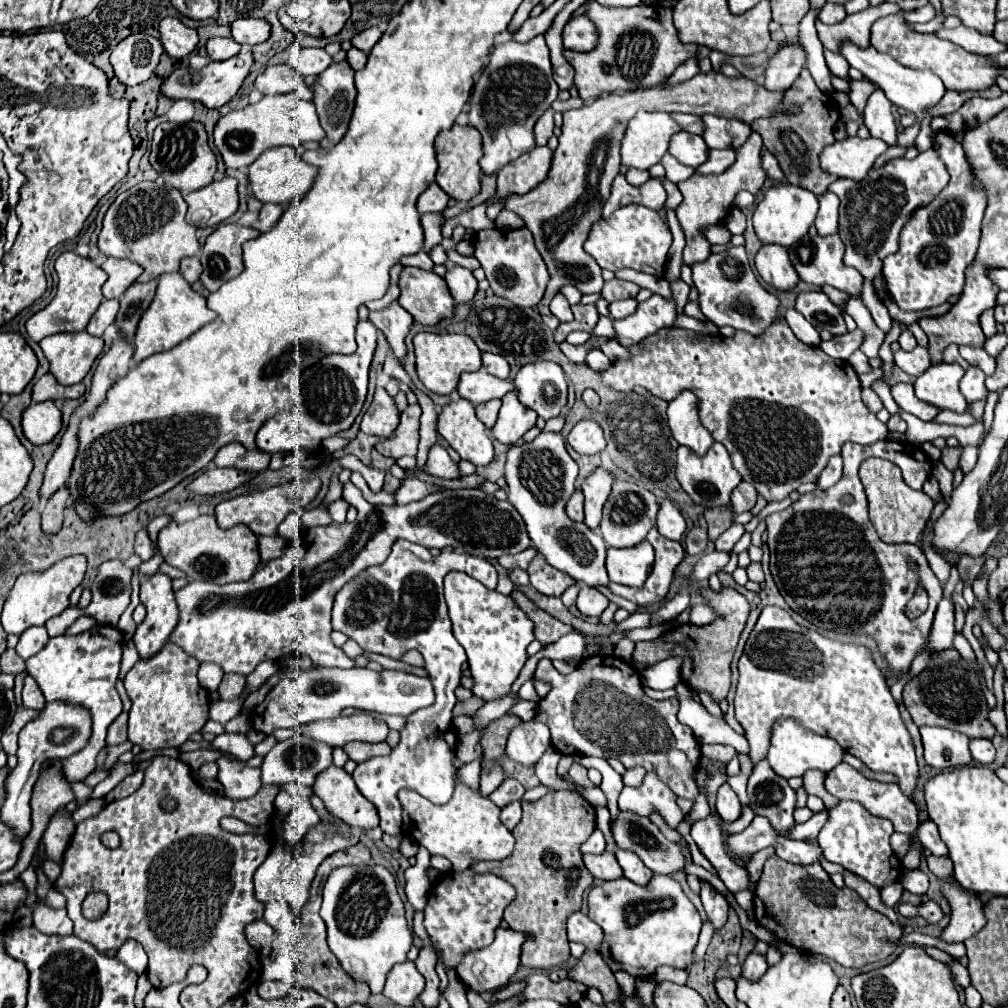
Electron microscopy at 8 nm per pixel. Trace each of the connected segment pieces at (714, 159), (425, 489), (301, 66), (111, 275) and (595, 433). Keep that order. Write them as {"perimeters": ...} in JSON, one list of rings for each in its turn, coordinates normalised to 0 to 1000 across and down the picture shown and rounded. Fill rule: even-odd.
{"perimeters":[[[[704,149],[702,159],[692,167],[694,173],[714,173],[730,159],[730,149]]],[[[407,474],[407,476],[401,476],[399,482],[395,484],[393,496],[395,496],[395,500],[407,500],[407,498],[415,498],[421,492],[425,492],[427,488],[435,488],[435,486],[438,486],[438,482],[433,482],[429,478],[421,478],[415,474]]],[[[298,48],[292,54],[290,65],[300,73],[300,75],[315,75],[319,73],[325,65],[327,65],[329,58],[325,56],[325,52],[321,48]]],[[[105,256],[105,260],[99,266],[107,270],[107,278],[101,286],[103,296],[119,296],[131,284],[131,280],[141,272],[139,262],[119,256]]],[[[575,417],[562,435],[573,450],[593,450],[601,444],[597,425],[589,417]]]]}

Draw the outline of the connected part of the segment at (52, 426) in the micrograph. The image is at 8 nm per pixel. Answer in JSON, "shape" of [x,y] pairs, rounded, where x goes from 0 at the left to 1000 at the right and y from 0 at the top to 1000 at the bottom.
{"shape":[[[54,399],[30,401],[22,409],[22,429],[32,440],[48,440],[62,423],[62,411]]]}

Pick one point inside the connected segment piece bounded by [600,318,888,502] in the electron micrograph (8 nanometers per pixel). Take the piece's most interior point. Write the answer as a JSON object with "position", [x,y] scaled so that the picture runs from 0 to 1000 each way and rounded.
{"position":[776,405]}

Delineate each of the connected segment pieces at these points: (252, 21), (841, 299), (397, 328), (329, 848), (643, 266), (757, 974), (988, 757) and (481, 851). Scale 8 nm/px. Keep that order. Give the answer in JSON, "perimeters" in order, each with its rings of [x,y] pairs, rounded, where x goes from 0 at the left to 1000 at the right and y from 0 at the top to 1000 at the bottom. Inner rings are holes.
{"perimeters":[[[[236,18],[230,24],[230,38],[236,44],[244,44],[244,46],[252,46],[252,44],[260,44],[262,40],[266,40],[268,36],[268,24],[264,20],[256,20],[256,18]]],[[[815,286],[815,290],[837,310],[837,302],[843,298],[843,296],[853,296],[853,292],[851,294],[843,294],[843,292],[833,292],[829,286]]],[[[389,300],[383,308],[367,310],[367,317],[381,329],[385,341],[391,347],[391,353],[395,357],[401,357],[403,355],[403,341],[401,341],[401,337],[403,337],[403,333],[407,329],[409,313],[395,300]]],[[[310,790],[308,796],[310,796],[312,804],[313,804],[315,810],[317,810],[317,815],[315,815],[313,821],[315,821],[317,825],[321,825],[323,833],[321,833],[319,837],[304,837],[304,833],[298,833],[296,839],[292,841],[292,845],[290,845],[290,855],[288,855],[288,859],[286,859],[284,865],[280,867],[280,883],[282,883],[282,891],[284,891],[284,895],[288,897],[294,915],[298,915],[300,901],[304,899],[304,893],[306,893],[306,881],[308,881],[308,877],[310,877],[310,873],[312,873],[312,869],[313,869],[313,861],[319,857],[319,853],[321,853],[323,849],[327,849],[327,847],[331,847],[331,845],[343,843],[343,841],[347,841],[347,839],[351,839],[351,837],[357,835],[355,825],[351,825],[347,831],[341,831],[341,829],[335,825],[333,817],[329,815],[327,808],[323,806],[323,802],[321,802],[321,798],[319,798],[319,794],[317,794],[315,790]]],[[[623,202],[605,212],[603,218],[595,216],[593,220],[587,222],[587,228],[579,240],[579,248],[595,262],[595,266],[603,266],[607,270],[627,266],[639,272],[657,274],[665,242],[667,230],[653,210],[637,202]]],[[[744,944],[740,954],[736,956],[736,968],[742,970],[742,972],[752,972],[758,968],[758,964],[762,962],[762,956],[760,956],[760,948],[758,946],[752,946],[752,944]]],[[[962,734],[962,746],[970,758],[984,758],[988,748],[982,734]]],[[[452,770],[450,788],[444,798],[429,798],[421,790],[411,784],[395,786],[395,794],[399,798],[399,825],[409,831],[417,839],[421,839],[427,847],[437,847],[448,855],[452,865],[466,861],[476,853],[498,853],[510,843],[510,829],[496,815],[496,802],[474,784],[464,782]]]]}

